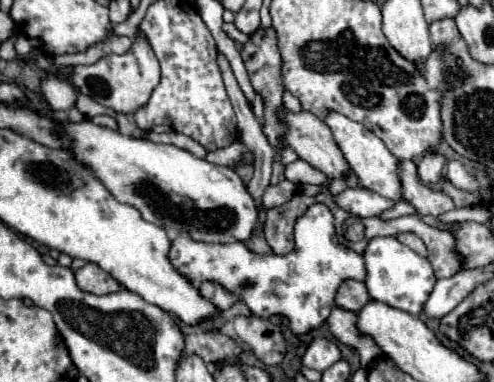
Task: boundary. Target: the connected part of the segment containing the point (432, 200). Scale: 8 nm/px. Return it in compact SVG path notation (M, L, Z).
M400 161L400 185L404 199L412 203L420 215L438 217L440 213L454 209L454 201L446 193L436 191L418 179L414 161Z

